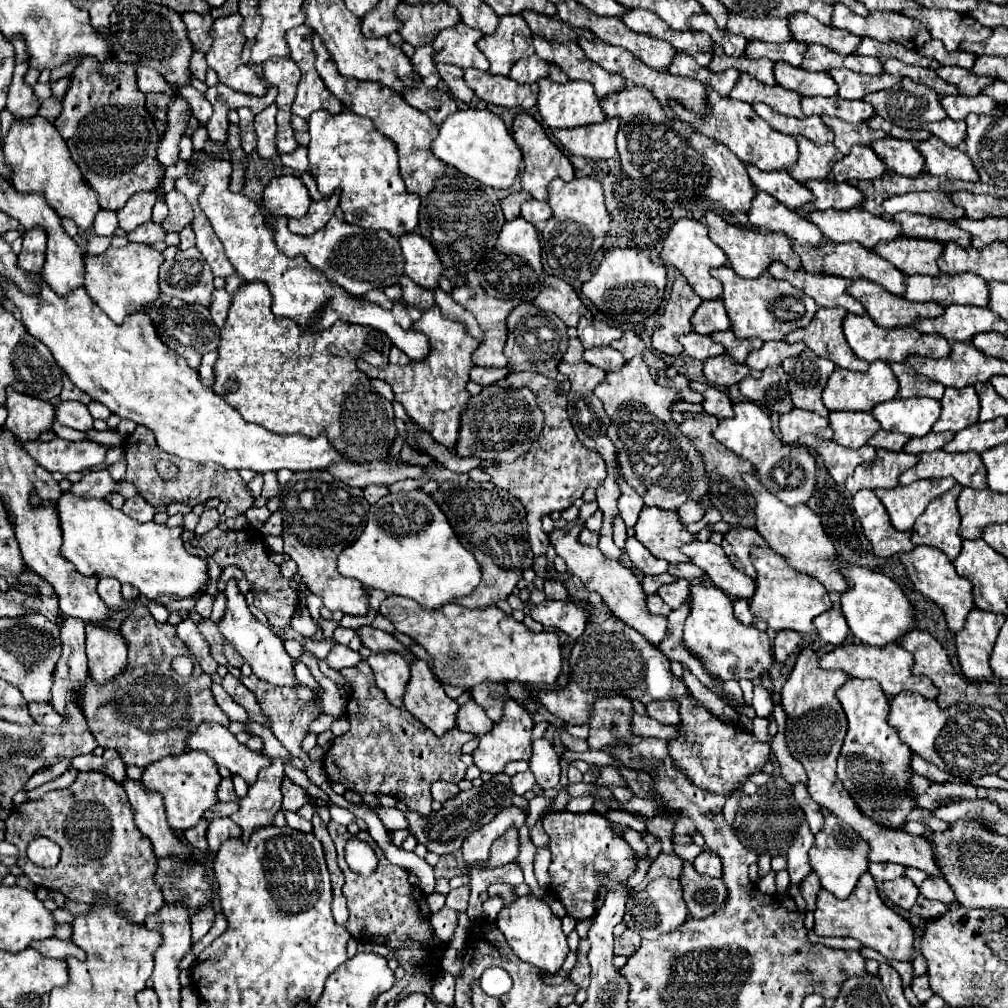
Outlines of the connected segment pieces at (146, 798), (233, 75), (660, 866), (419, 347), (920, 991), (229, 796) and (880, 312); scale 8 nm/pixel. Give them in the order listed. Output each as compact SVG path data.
M124 778L124 790L130 798L134 810L134 822L152 840L156 856L170 856L176 854L180 858L190 858L188 848L174 836L172 828L166 822L164 802L156 790L146 790L140 780Z
M240 14L220 16L212 26L212 50L206 54L206 62L212 70L216 70L222 84L230 86L236 92L264 96L266 84L258 78L258 74L242 64L240 52L246 38L240 34Z
M660 852L660 854L656 856L656 860L652 862L652 866L648 868L644 882L640 883L632 890L630 897L644 890L644 888L646 888L644 884L648 884L648 882L650 882L650 880L654 880L654 878L660 878L660 876L678 878L680 870L682 870L682 860L680 860L676 854L666 854L666 852Z
M194 150L190 158L192 174L190 178L202 186L202 194L198 196L198 206L206 214L208 222L212 224L216 236L220 238L226 258L230 260L234 272L242 276L246 282L266 282L273 296L272 312L282 318L290 318L300 328L306 328L312 322L312 316L318 316L314 320L316 328L332 326L336 320L354 322L354 324L368 324L372 328L382 330L388 334L392 344L396 344L402 352L408 354L410 360L422 360L428 354L428 340L424 334L414 330L402 330L390 310L384 310L372 302L360 300L356 296L350 296L348 292L340 290L334 282L328 282L320 270L308 266L306 258L286 258L276 250L276 244L272 242L272 230L264 226L264 218L250 198L244 194L234 194L228 190L232 164L228 160L218 160L208 156L204 150Z
M924 974L924 976L920 976L920 978L914 978L914 980L912 980L912 990L914 990L914 994L916 994L916 998L918 998L920 1002L930 1000L932 990L930 990L930 986L928 986L928 976Z
M222 778L220 786L218 786L218 790L216 790L216 796L218 796L218 800L222 800L222 802L232 802L232 800L238 798L236 792L234 792L234 786L232 786L232 782L230 782L230 778Z
M856 280L848 288L848 294L862 302L868 316L884 328L904 328L914 326L920 318L938 318L944 314L944 306L936 302L908 302L902 296L888 294L888 290L876 286L868 280Z

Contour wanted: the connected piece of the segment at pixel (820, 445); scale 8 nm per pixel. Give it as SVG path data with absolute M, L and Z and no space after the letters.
M810 438L808 446L812 446L818 452L818 456L824 460L826 470L837 484L843 484L848 476L854 474L854 468L858 464L870 462L870 458L876 454L872 446L862 446L858 450L852 450L838 446L832 440L816 440L816 438Z

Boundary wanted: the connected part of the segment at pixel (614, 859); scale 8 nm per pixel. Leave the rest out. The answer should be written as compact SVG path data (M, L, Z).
M554 812L544 818L544 830L550 836L550 852L552 852L552 864L550 864L550 890L560 898L560 902L566 906L568 916L576 920L586 920L596 914L594 898L598 894L600 884L594 880L596 870L608 872L612 878L628 878L636 868L634 850L630 844L618 836L612 828L612 822L600 814L600 812Z

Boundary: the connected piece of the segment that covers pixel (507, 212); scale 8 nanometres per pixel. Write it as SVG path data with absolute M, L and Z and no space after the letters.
M522 190L522 192L516 192L516 194L510 194L502 200L502 210L504 210L504 216L506 220L514 220L520 216L520 204L530 200L530 196Z

